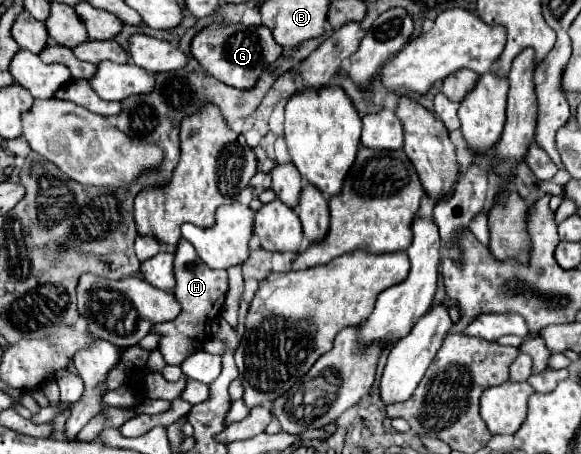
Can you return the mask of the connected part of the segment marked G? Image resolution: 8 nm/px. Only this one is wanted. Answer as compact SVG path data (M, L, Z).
M213 22L199 30L191 40L191 54L195 60L217 80L227 86L247 90L255 86L259 74L271 66L281 56L281 46L273 40L271 30L267 26L245 26L245 24L227 24L227 22Z

